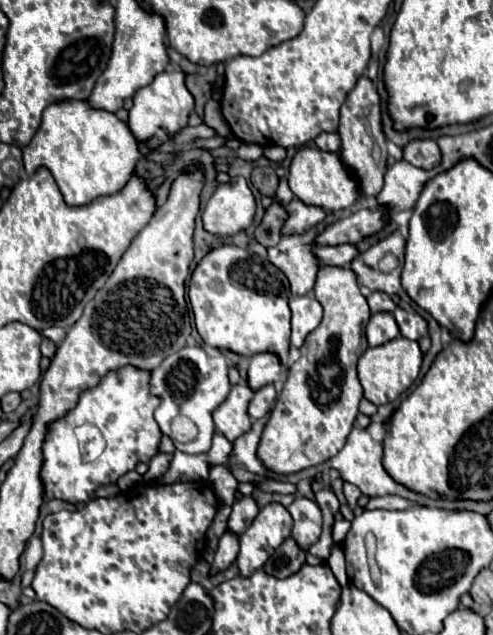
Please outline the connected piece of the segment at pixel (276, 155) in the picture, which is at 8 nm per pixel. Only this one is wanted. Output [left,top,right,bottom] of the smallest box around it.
[263,146,285,164]

